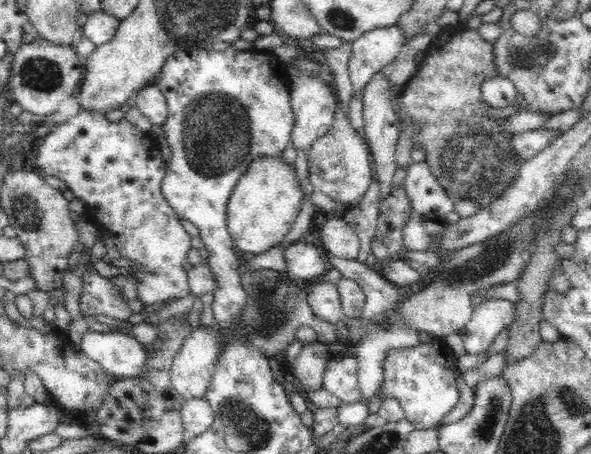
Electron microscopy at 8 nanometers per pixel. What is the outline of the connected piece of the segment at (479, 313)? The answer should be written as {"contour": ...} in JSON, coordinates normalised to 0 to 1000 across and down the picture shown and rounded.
{"contour":[[[849,656],[822,659],[804,678],[797,703],[775,731],[787,775],[805,784],[822,773],[846,727],[861,722],[870,683],[870,667]]]}

